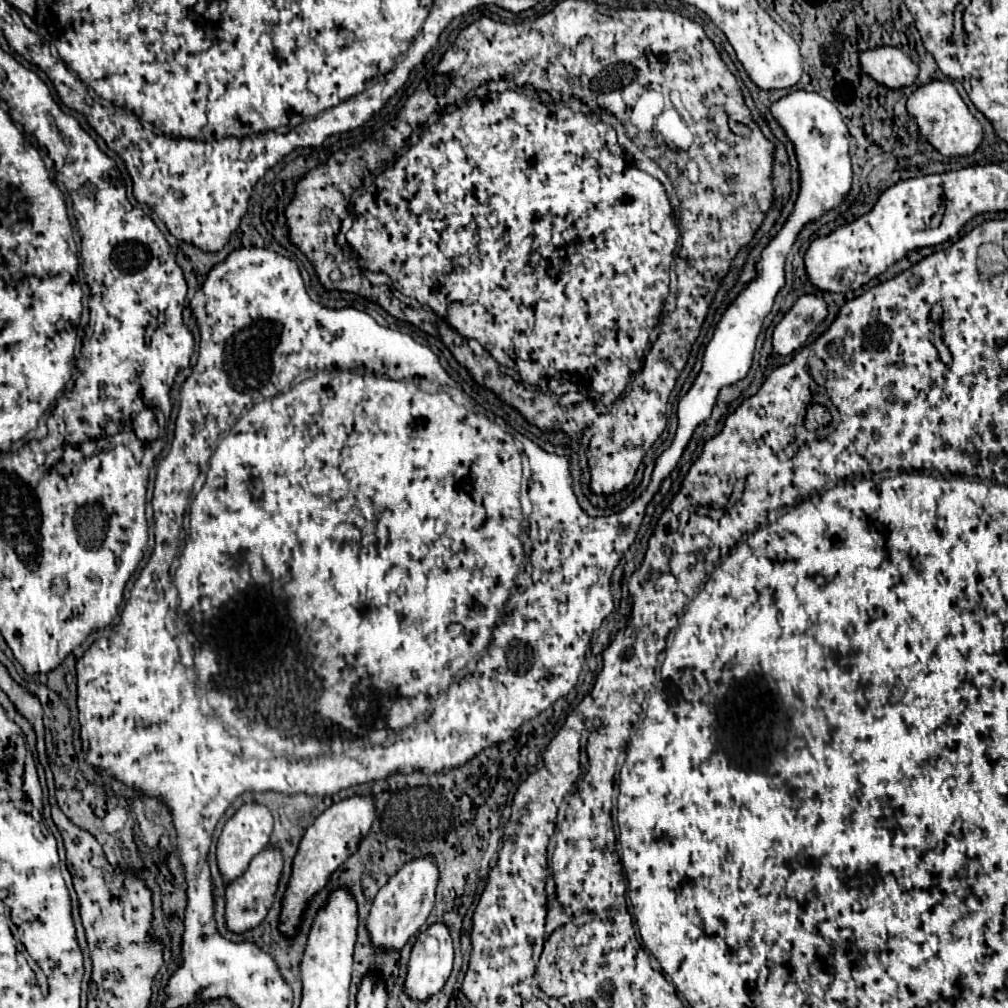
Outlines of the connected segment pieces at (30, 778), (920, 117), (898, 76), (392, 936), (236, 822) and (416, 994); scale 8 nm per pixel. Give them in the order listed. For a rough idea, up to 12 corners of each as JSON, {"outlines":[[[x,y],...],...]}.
{"outlines":[[[31,752],[25,759],[23,790],[26,799],[41,809],[42,789]],[[951,82],[907,100],[919,132],[943,156],[971,156],[983,128]],[[893,46],[863,52],[861,68],[887,88],[911,86],[919,66]],[[433,856],[405,864],[367,916],[373,948],[401,950],[435,906]],[[243,804],[217,842],[225,884],[247,870],[267,846],[269,808]],[[431,924],[413,944],[405,994],[425,1002],[445,986],[453,942]]]}

